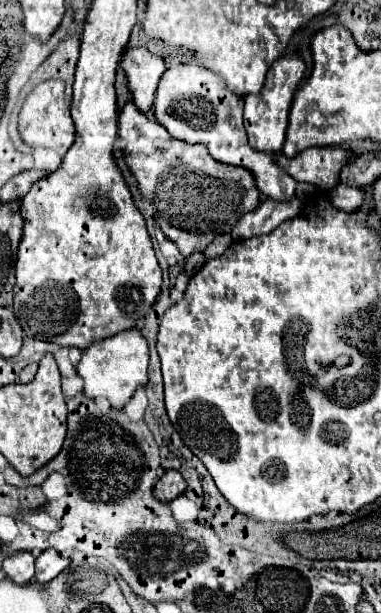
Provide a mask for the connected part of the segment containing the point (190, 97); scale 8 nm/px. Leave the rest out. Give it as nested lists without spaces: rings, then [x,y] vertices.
[[[171,62],[157,86],[157,106],[153,110],[155,110],[155,120],[167,126],[169,134],[175,134],[175,138],[193,144],[201,142],[207,146],[209,154],[215,160],[253,170],[257,178],[257,188],[261,190],[263,196],[279,202],[291,200],[295,196],[297,182],[289,178],[289,174],[273,166],[271,154],[257,152],[249,146],[243,130],[243,100],[233,98],[233,94],[225,90],[225,82],[221,82],[217,74],[209,74],[209,70],[195,64]]]

